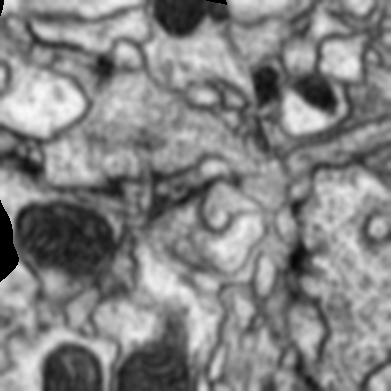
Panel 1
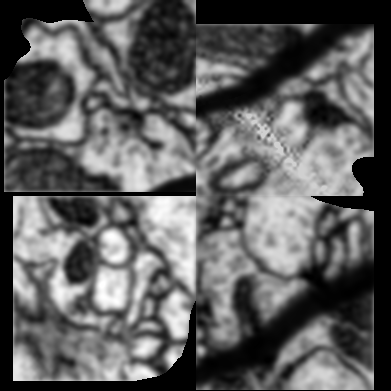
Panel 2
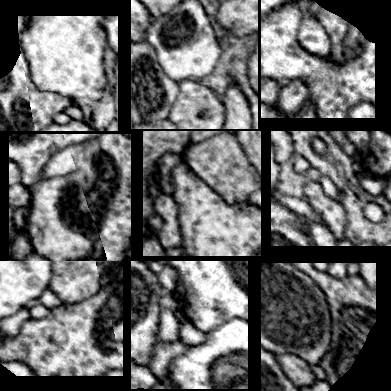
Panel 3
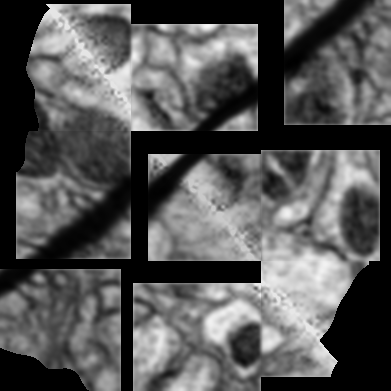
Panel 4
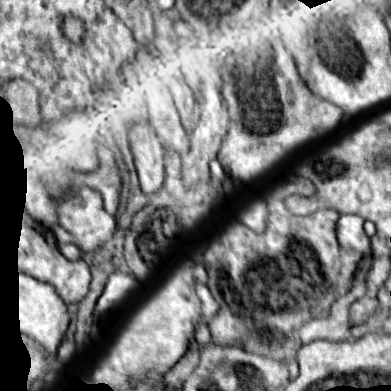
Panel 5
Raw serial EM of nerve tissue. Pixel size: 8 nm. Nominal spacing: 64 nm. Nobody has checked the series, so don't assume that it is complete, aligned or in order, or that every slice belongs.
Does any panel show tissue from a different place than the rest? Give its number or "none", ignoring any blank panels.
none

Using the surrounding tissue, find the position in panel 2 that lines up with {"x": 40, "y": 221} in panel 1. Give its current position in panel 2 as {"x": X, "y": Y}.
{"x": 175, "y": 23}

